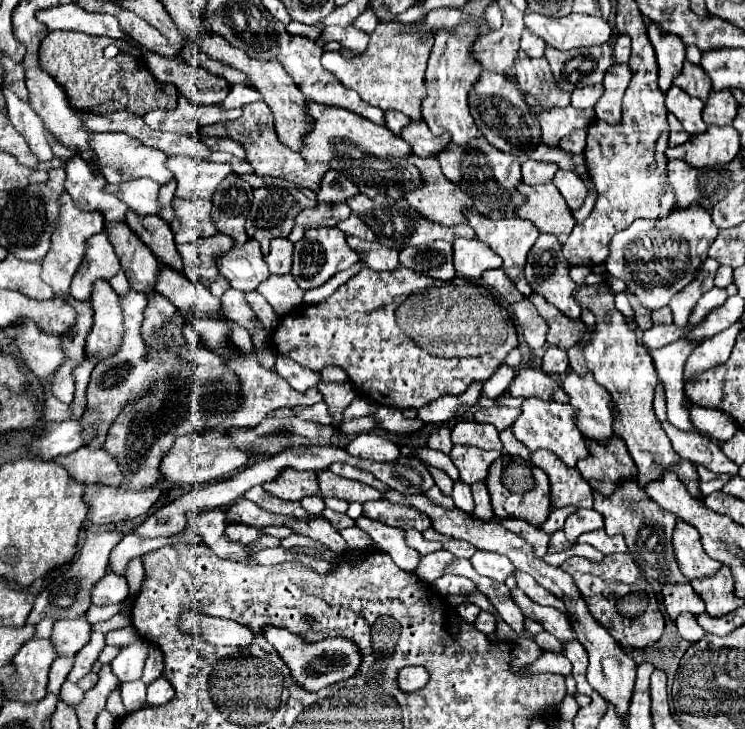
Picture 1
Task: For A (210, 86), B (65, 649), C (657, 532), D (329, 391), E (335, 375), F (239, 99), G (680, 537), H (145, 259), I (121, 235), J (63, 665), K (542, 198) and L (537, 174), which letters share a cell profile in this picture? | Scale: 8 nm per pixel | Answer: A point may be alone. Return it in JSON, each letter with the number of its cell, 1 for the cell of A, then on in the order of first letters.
{"A":1,"B":2,"C":3,"D":4,"E":5,"F":6,"G":7,"H":8,"I":8,"J":9,"K":10,"L":11}

